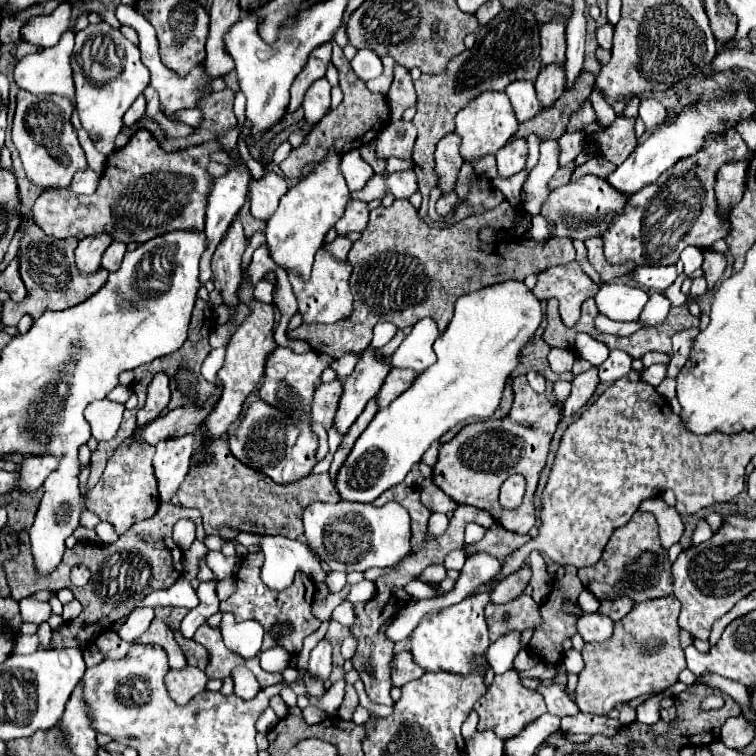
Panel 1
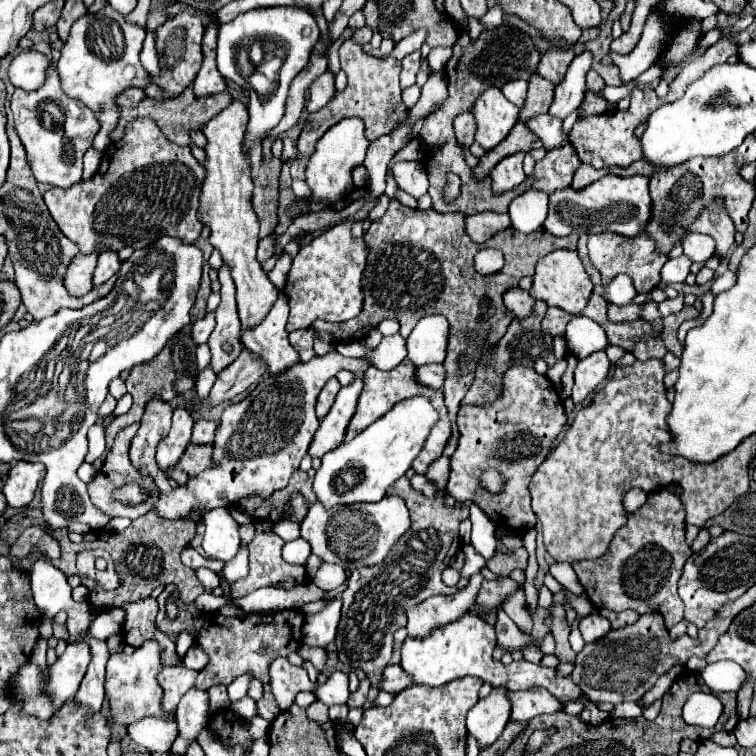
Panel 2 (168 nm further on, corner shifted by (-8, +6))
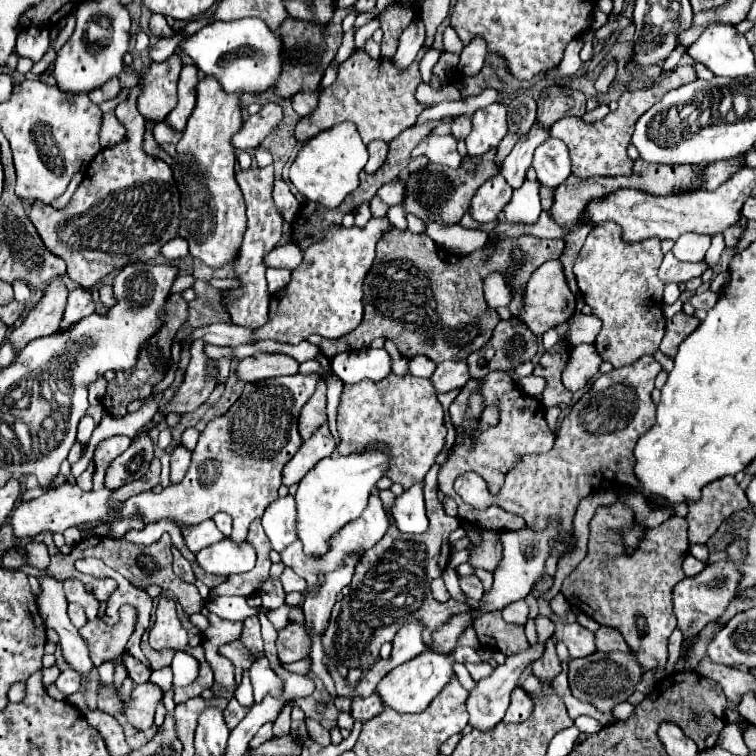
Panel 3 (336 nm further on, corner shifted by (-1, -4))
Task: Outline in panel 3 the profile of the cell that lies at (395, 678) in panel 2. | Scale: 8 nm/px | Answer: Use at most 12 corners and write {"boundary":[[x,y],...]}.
{"boundary":[[377,694],[355,698],[351,716],[355,722],[385,710]]}

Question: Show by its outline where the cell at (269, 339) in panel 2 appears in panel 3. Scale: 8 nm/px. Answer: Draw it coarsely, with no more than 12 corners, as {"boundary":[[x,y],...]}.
{"boundary":[[207,324],[193,338],[207,344],[251,344],[251,330],[235,324]]}

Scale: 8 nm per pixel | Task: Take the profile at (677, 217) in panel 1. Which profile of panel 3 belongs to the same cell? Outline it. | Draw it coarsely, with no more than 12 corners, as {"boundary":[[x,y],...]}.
{"boundary":[[743,156],[703,170],[703,188],[715,190],[743,166]]}

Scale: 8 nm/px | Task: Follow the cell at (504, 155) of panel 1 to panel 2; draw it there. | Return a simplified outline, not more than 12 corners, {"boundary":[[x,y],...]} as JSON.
{"boundary":[[524,152],[500,160],[490,172],[494,194],[526,178]]}

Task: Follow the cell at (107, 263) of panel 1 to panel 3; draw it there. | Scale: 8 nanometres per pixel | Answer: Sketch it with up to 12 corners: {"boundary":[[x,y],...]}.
{"boundary":[[71,290],[59,332],[93,314],[91,294]]}

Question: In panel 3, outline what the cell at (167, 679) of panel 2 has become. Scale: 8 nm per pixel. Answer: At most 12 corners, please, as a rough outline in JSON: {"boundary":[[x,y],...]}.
{"boundary":[[137,684],[129,702],[121,702],[127,722],[147,730],[163,692]]}

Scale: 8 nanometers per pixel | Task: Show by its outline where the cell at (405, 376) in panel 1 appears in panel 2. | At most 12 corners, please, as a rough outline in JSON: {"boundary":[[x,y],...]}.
{"boundary":[[424,364],[416,370],[418,384],[442,388],[442,364]]}

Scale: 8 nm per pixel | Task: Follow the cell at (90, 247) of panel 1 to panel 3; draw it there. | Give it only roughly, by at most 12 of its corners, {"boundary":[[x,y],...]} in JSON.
{"boundary":[[61,282],[9,334],[19,352],[35,338],[55,334],[69,290]]}

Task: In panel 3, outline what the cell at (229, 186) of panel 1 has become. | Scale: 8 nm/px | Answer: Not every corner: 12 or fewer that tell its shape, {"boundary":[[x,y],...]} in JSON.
{"boundary":[[259,18],[213,22],[181,54],[227,92],[259,94],[283,42]]}

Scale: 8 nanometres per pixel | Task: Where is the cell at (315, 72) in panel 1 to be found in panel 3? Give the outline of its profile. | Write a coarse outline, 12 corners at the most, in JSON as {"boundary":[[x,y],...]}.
{"boundary":[[265,104],[233,134],[235,150],[257,148],[281,122],[283,108]]}

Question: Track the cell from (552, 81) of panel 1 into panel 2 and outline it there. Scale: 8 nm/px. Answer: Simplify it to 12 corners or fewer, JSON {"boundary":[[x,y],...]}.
{"boundary":[[540,74],[528,80],[528,100],[520,120],[548,112],[554,84]]}

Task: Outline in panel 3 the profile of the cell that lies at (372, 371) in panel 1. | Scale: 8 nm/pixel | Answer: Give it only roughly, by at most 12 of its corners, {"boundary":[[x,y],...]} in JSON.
{"boundary":[[329,426],[301,444],[283,468],[283,486],[297,484],[335,452]]}

